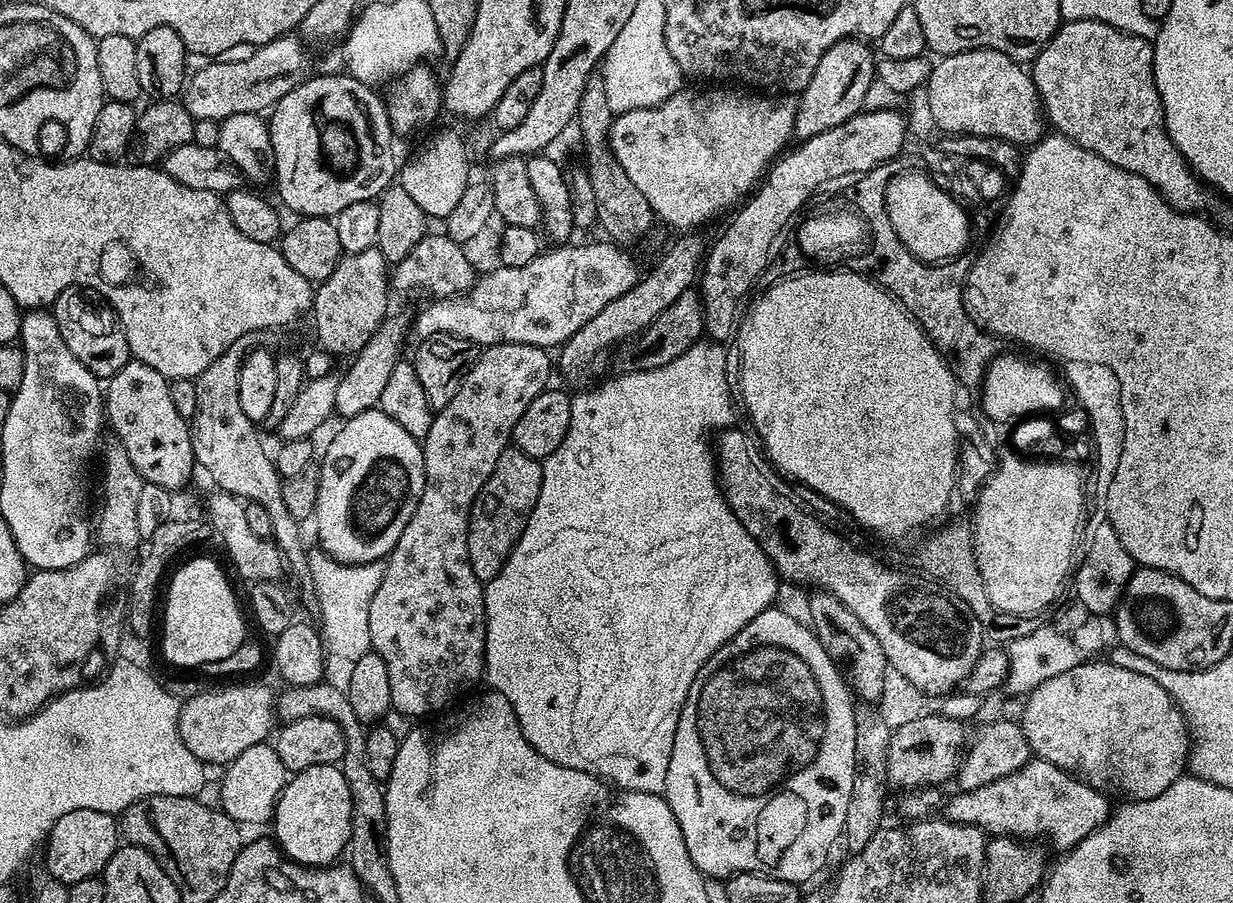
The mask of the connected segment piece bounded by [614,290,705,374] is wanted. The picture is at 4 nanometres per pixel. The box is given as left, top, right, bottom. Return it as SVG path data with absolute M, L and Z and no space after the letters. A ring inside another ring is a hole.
M696 290L683 292L670 307L658 314L658 318L654 318L654 322L650 322L645 332L619 345L614 356L615 371L620 374L645 372L658 366L666 366L666 362L674 362L674 358L686 354L686 350L690 350L690 346L697 344L704 335L703 302L700 293Z

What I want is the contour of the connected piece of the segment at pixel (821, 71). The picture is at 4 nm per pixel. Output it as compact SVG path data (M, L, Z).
M859 38L839 40L830 50L822 54L810 82L804 91L799 93L796 107L796 130L794 133L797 141L809 140L811 136L822 134L851 116L856 115L865 107L867 91L876 80L877 53L872 52L867 43Z

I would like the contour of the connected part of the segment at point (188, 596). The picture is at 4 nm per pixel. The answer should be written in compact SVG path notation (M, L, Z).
M196 556L193 560L188 560L176 573L172 576L172 581L168 584L168 597L163 597L162 610L164 606L164 656L172 664L177 664L180 668L194 668L199 669L202 664L208 662L218 662L220 659L224 659L234 653L234 650L241 646L246 639L246 633L244 633L244 616L240 613L240 604L236 601L236 592L232 589L232 584L228 581L226 573L220 569L220 564L216 560L211 560L208 556Z

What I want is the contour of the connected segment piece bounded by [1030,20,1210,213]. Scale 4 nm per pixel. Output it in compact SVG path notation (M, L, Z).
M1069 20L1061 23L1060 29L1052 35L1050 42L1037 54L1035 60L1031 61L1030 75L1040 95L1040 103L1046 113L1047 123L1051 125L1051 127L1053 124L1053 126L1056 127L1053 129L1055 129L1059 135L1070 138L1078 146L1082 146L1086 150L1090 150L1094 154L1106 158L1106 162L1114 162L1114 166L1122 166L1122 170L1130 170L1131 172L1136 172L1142 178L1146 178L1146 182L1153 184L1153 186L1163 194L1164 201L1170 206L1174 206L1179 212L1195 213L1203 206L1204 199L1210 195L1210 192L1202 183L1200 177L1192 171L1192 165L1184 159L1184 155L1178 150L1178 146L1174 146L1174 142L1168 137L1168 131L1164 125L1162 102L1158 94L1156 79L1152 73L1152 67L1154 66L1153 47L1153 41L1144 40L1140 36L1118 30L1106 22L1098 22L1097 20Z

